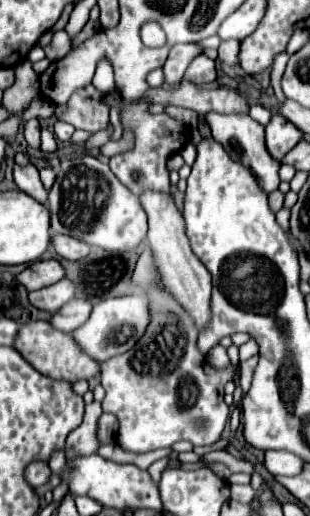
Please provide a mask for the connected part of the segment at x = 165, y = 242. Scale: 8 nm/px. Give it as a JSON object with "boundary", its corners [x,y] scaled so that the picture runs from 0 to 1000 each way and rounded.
{"boundary":[[[474,370],[455,378],[455,397],[468,413],[481,417],[481,452],[474,471],[500,494],[500,510],[519,533],[526,556],[577,583],[590,599],[610,603],[629,630],[655,638],[674,622],[674,579],[681,579],[681,529],[661,521],[661,514],[635,502],[635,494],[616,486],[610,463],[597,455],[597,428],[584,413],[565,401],[565,390],[552,378]]]}

